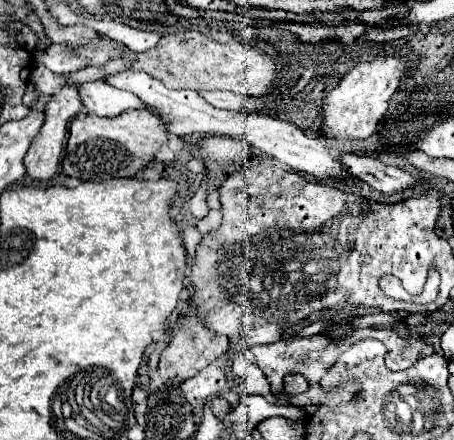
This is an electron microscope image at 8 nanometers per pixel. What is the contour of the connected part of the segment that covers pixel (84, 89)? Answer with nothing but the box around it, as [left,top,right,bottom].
[79,81,153,117]

